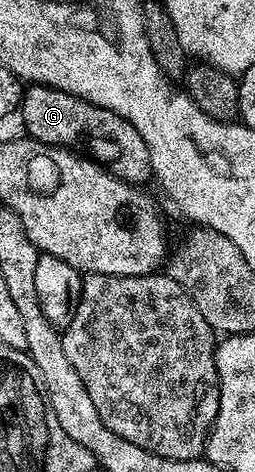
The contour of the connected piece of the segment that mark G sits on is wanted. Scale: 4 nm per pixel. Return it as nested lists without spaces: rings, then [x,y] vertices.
[[[30,84],[22,93],[21,116],[26,127],[25,135],[29,139],[51,144],[53,148],[71,150],[77,149],[77,144],[83,144],[93,159],[126,184],[142,186],[154,175],[152,158],[148,154],[148,146],[144,146],[144,138],[140,138],[132,122],[120,118],[120,114],[112,114],[112,110],[104,110],[47,84]]]

